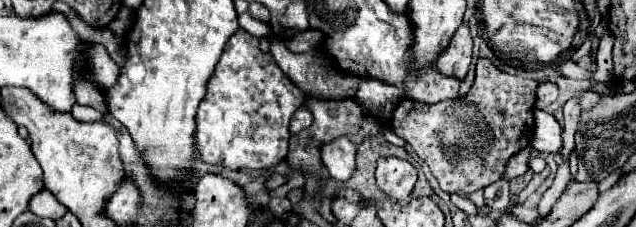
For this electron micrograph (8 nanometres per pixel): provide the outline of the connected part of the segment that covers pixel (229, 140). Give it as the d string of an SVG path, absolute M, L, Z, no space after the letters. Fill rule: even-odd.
M239 28L225 44L221 60L215 66L207 84L207 94L197 112L197 152L207 164L227 170L269 170L285 160L289 144L289 120L293 112L305 102L305 94L277 68L271 54L259 50L259 38Z

